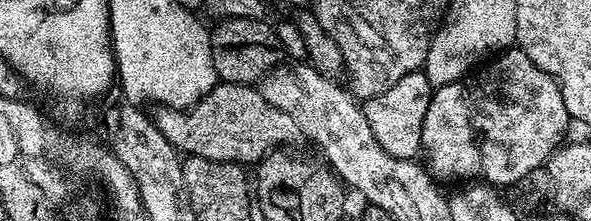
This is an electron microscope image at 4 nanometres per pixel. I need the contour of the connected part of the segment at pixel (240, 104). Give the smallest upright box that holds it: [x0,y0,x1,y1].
[154,82,302,166]

